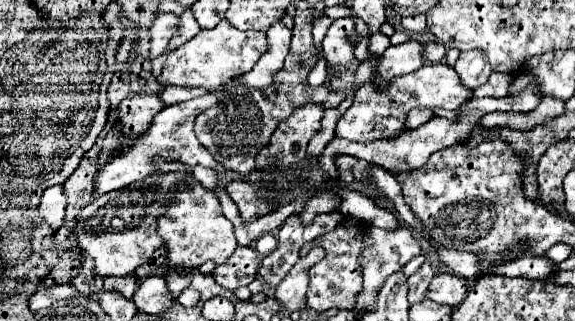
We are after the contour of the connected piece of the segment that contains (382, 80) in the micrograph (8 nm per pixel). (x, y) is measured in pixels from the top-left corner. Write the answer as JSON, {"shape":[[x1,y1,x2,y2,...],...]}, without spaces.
{"shape":[[407,41,403,45,391,45,381,61,379,69,375,71,375,85,377,89,387,89,391,81,399,75,407,75,417,71,423,65,423,45,417,41]]}

